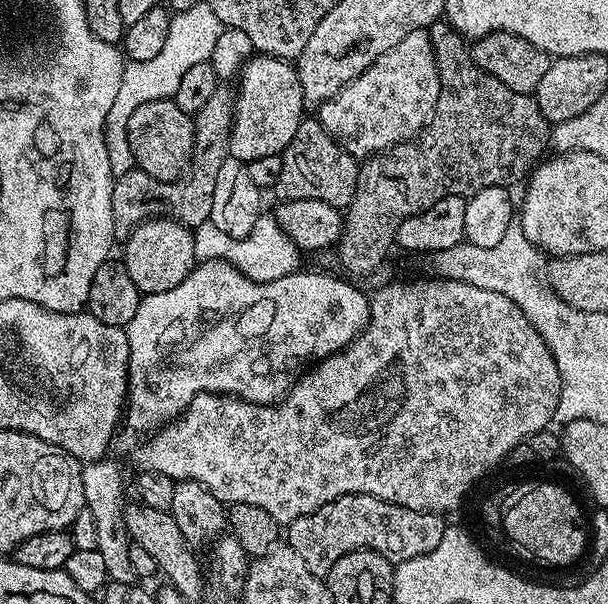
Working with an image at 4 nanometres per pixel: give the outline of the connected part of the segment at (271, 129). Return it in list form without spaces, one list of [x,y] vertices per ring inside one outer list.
[[[267,54],[252,56],[243,65],[237,75],[239,90],[235,94],[235,118],[231,121],[231,135],[227,145],[227,153],[241,163],[261,160],[261,156],[282,154],[283,149],[293,140],[297,128],[305,117],[305,101],[302,94],[301,80],[298,79],[296,67],[282,58],[271,58]]]

